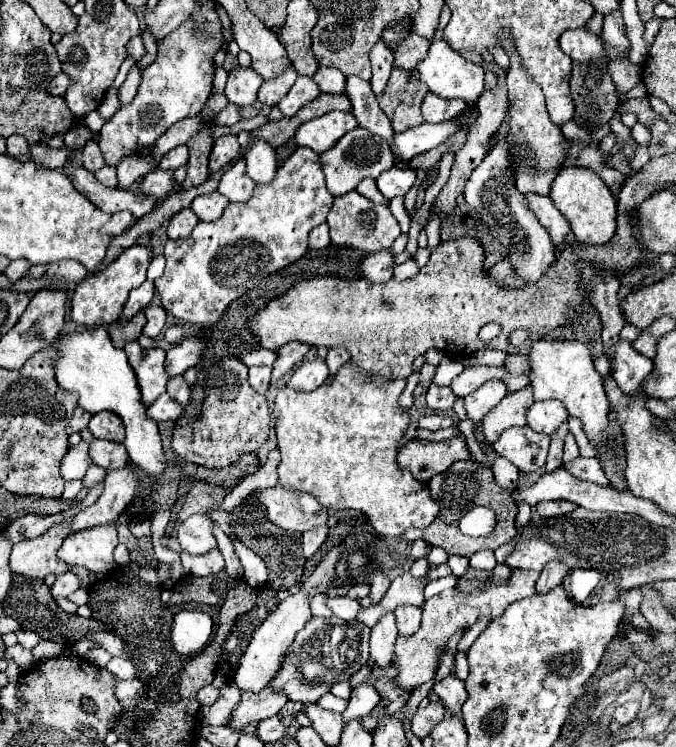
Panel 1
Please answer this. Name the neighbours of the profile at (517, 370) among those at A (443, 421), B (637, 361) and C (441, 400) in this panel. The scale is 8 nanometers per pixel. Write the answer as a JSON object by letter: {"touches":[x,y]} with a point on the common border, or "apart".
{"A":"apart","B":"apart","C":"apart"}

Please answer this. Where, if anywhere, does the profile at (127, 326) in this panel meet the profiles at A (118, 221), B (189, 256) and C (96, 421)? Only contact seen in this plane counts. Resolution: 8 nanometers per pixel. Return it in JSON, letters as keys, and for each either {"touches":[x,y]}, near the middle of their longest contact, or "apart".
{"A":"apart","B":"apart","C":"apart"}

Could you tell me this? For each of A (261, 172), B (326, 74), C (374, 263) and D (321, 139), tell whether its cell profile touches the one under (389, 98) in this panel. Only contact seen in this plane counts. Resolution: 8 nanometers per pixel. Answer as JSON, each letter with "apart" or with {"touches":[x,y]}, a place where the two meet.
{"A":"apart","B":"apart","C":"apart","D":"apart"}

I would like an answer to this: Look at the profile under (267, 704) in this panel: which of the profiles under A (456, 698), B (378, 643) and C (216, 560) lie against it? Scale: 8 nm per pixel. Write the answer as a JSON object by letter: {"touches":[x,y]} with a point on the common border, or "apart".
{"A":"apart","B":"apart","C":"apart"}

